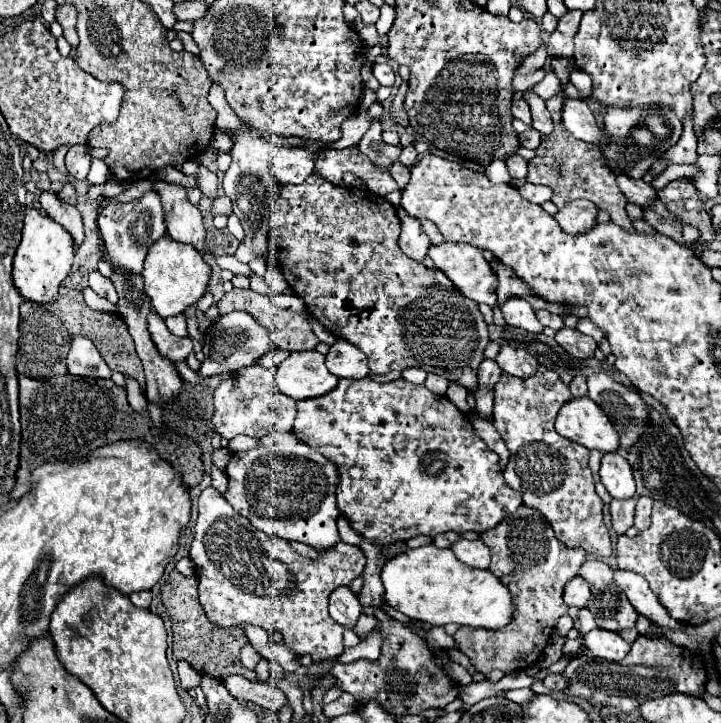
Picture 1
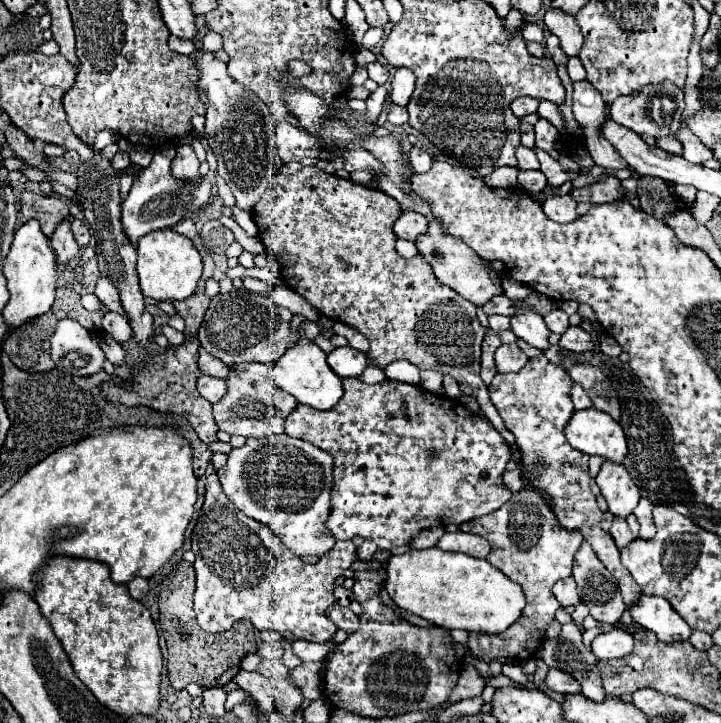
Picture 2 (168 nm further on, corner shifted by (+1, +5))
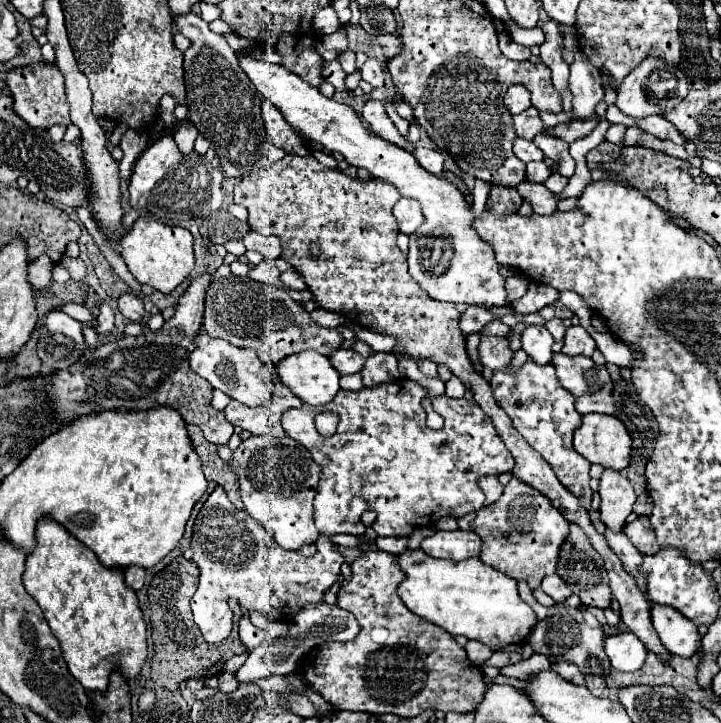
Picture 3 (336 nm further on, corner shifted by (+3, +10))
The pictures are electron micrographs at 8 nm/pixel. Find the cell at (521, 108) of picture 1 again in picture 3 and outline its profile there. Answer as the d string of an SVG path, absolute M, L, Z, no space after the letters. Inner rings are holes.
M514 85L514 87L510 87L510 89L506 91L504 105L508 107L508 111L510 111L512 115L526 111L528 107L532 107L532 103L530 103L530 91L524 89L522 85Z

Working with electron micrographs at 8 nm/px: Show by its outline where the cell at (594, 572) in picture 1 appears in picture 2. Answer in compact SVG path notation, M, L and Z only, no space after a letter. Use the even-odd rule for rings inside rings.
M582 542L580 550L576 552L572 578L578 584L582 602L586 602L590 608L590 616L608 624L616 624L620 620L626 606L616 586L616 578L608 574L588 542Z

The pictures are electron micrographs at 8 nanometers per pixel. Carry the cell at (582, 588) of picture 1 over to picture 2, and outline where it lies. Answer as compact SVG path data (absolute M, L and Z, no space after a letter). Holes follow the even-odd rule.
M564 578L564 580L558 580L554 586L552 586L552 594L556 596L556 600L560 602L560 606L576 606L580 602L580 596L576 592L576 582L574 578Z

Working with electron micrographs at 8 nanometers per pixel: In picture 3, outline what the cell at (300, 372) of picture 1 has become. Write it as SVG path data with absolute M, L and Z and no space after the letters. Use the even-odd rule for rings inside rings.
M302 351L302 353L294 353L286 359L282 359L278 363L278 377L280 381L302 399L302 403L306 405L326 405L334 399L334 395L340 389L340 373L330 365L326 355L314 353L314 351Z

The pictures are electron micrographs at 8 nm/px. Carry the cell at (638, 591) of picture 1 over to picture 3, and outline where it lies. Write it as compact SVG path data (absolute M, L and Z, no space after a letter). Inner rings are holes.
M654 603L650 607L652 625L662 641L662 645L680 657L692 657L692 653L698 651L700 635L694 623L690 623L682 613L676 609L670 609L668 605Z

